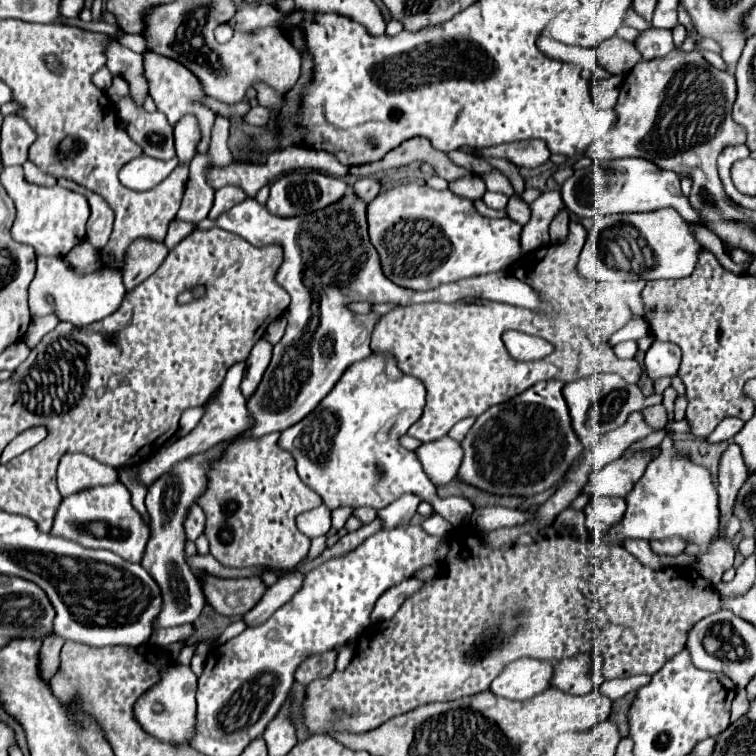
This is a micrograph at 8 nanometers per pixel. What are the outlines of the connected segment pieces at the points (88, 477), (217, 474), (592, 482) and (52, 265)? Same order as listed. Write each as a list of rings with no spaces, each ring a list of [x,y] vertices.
[[[83,453],[64,455],[57,469],[57,486],[61,496],[69,496],[85,488],[113,484],[117,480],[115,468],[109,468]]]
[[[269,434],[261,440],[241,440],[229,446],[225,458],[221,458],[209,476],[209,488],[205,496],[201,496],[199,506],[207,514],[205,536],[209,538],[211,554],[223,564],[231,568],[247,568],[247,566],[271,566],[273,570],[291,570],[295,568],[309,552],[309,538],[301,534],[295,526],[297,514],[317,508],[323,504],[321,496],[313,492],[295,470],[293,456],[279,446],[281,434]]]
[[[643,452],[631,458],[617,458],[599,472],[589,474],[589,482],[583,492],[591,494],[592,497],[603,496],[621,496],[625,498],[635,482],[643,476],[647,464],[653,460],[651,454]]]
[[[37,258],[37,274],[29,286],[29,308],[33,318],[55,314],[61,322],[71,322],[77,328],[89,326],[113,314],[125,296],[122,273],[102,268],[91,274],[77,274],[67,262],[61,258]]]

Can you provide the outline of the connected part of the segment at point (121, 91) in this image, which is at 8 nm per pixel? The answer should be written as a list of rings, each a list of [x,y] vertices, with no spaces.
[[[113,76],[113,86],[111,86],[109,94],[111,94],[113,98],[125,98],[125,96],[129,94],[129,84],[127,84],[127,80],[121,78],[121,76]]]

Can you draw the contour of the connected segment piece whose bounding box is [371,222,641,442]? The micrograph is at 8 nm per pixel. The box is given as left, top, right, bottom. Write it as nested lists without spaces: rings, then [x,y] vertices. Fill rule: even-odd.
[[[571,222],[567,240],[549,246],[547,256],[541,262],[519,260],[515,264],[515,276],[525,280],[531,288],[537,288],[537,292],[547,294],[547,300],[553,300],[553,306],[557,308],[557,316],[535,316],[535,312],[525,312],[525,308],[477,300],[397,306],[377,322],[371,350],[393,352],[399,368],[421,378],[427,388],[423,416],[409,428],[409,436],[419,438],[421,442],[439,440],[447,436],[459,420],[481,416],[487,408],[511,400],[539,380],[557,378],[567,384],[599,372],[619,374],[627,382],[637,382],[641,378],[641,366],[637,360],[619,360],[607,344],[611,334],[623,328],[633,314],[625,300],[609,286],[599,286],[599,282],[589,282],[579,276],[577,260],[581,244],[585,244],[585,228]],[[505,330],[539,336],[551,342],[555,352],[545,360],[517,362],[509,356],[501,340]]]

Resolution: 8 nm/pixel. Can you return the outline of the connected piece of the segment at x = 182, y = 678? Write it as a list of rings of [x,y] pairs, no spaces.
[[[169,664],[163,674],[161,682],[145,692],[135,704],[135,716],[139,724],[153,736],[171,742],[171,744],[189,744],[189,736],[193,736],[195,724],[195,692],[197,692],[197,676],[191,670],[181,670],[179,664]]]

